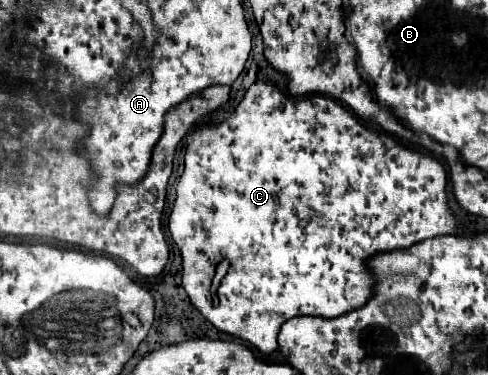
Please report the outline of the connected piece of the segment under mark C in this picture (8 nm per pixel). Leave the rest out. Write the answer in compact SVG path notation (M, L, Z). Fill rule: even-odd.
M257 80L251 84L243 96L243 100L237 104L237 108L219 124L213 126L197 127L188 136L185 150L185 170L183 176L177 182L177 198L175 206L169 218L169 230L173 234L173 240L181 252L183 258L183 288L187 290L191 304L221 332L227 332L231 336L237 336L261 352L269 354L279 348L277 344L277 334L281 324L287 318L295 316L321 316L321 318L337 318L343 316L351 310L357 310L365 306L373 292L375 292L375 276L369 270L367 262L379 254L379 252L393 252L393 250L403 250L411 248L413 244L433 238L433 236L443 236L443 234L467 234L461 226L459 220L453 216L449 208L449 196L447 196L447 170L445 166L433 158L431 154L423 154L401 140L389 136L387 132L361 124L357 116L347 110L343 104L335 102L329 96L323 94L311 94L311 96L289 96L283 94L275 84ZM221 260L229 260L229 272L223 278L223 284L217 290L217 304L213 304L213 296L209 290L209 282L213 280L213 270Z

